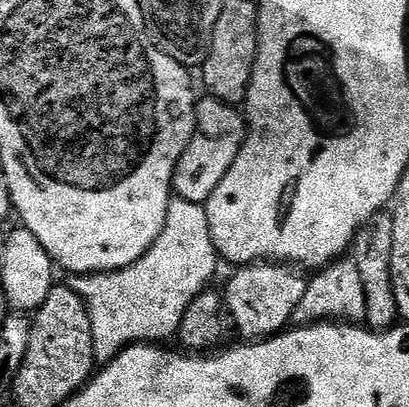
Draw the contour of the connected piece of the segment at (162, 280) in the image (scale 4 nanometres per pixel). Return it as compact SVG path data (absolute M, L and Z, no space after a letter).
M174 197L168 202L166 225L162 233L150 245L150 249L134 265L123 267L117 271L100 271L97 275L72 275L66 286L86 305L86 313L90 313L90 337L94 341L94 353L97 364L103 365L116 358L121 351L136 343L163 344L179 332L182 317L186 309L190 309L190 301L198 297L209 286L208 283L216 275L218 256L212 240L212 221L209 212L194 201L186 201Z

